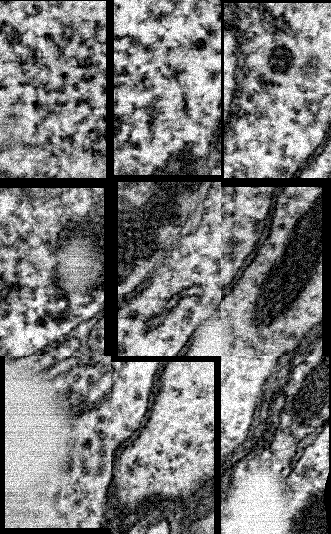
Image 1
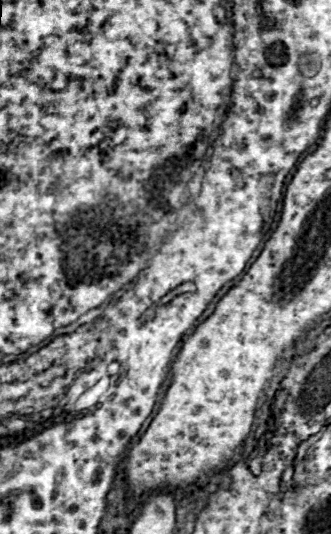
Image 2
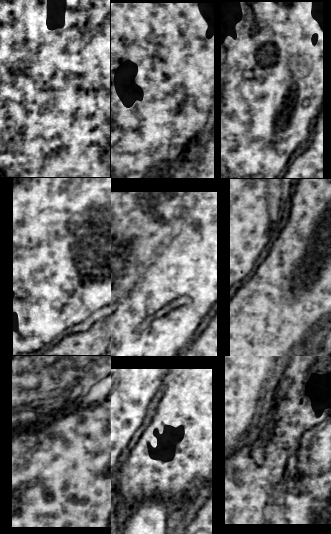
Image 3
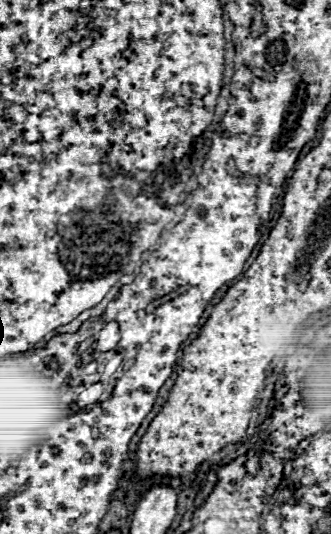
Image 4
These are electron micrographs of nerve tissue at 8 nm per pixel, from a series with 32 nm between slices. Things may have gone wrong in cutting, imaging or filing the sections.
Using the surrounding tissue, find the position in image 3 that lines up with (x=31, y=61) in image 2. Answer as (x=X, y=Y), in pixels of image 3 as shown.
(x=31, y=59)

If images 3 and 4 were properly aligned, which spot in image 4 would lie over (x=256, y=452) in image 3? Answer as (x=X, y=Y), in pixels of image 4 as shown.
(x=252, y=462)

